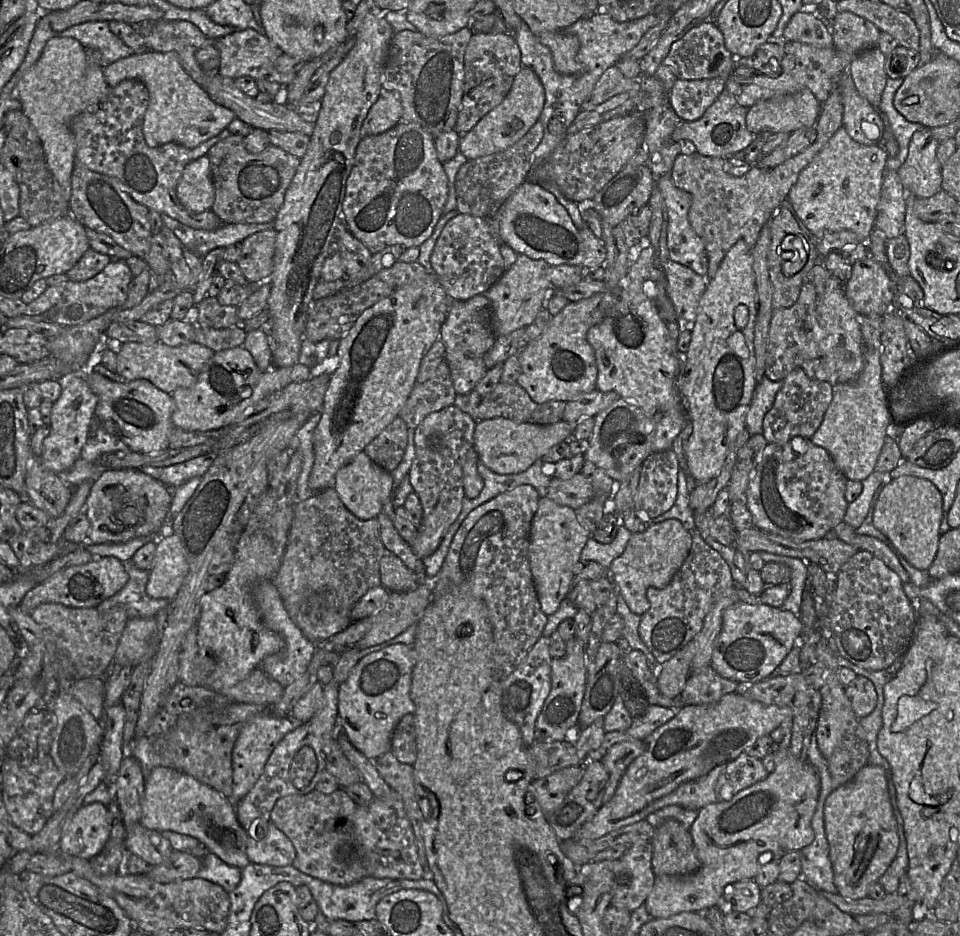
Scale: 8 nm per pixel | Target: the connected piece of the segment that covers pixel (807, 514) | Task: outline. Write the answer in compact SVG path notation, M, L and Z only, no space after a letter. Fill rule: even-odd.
M795 436L784 445L768 443L750 477L746 491L747 507L754 526L796 542L822 539L844 520L848 502L845 499L846 477L836 467L829 453L810 439Z

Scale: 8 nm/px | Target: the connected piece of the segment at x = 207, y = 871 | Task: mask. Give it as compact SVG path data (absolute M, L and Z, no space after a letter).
M203 845L191 849L189 852L200 859L201 867L197 874L198 878L216 883L228 893L238 886L242 877L240 868L225 863L215 854L208 852Z

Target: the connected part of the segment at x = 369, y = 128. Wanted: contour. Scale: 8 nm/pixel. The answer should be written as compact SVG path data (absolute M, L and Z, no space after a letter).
M382 89L377 101L365 118L361 135L371 136L386 132L402 121L403 106L396 92Z

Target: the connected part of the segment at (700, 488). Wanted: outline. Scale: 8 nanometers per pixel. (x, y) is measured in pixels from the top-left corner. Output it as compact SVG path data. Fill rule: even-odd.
M747 428L740 432L719 474L705 483L699 483L691 492L689 506L694 513L703 513L711 509L719 492L728 485L738 452L750 436Z

